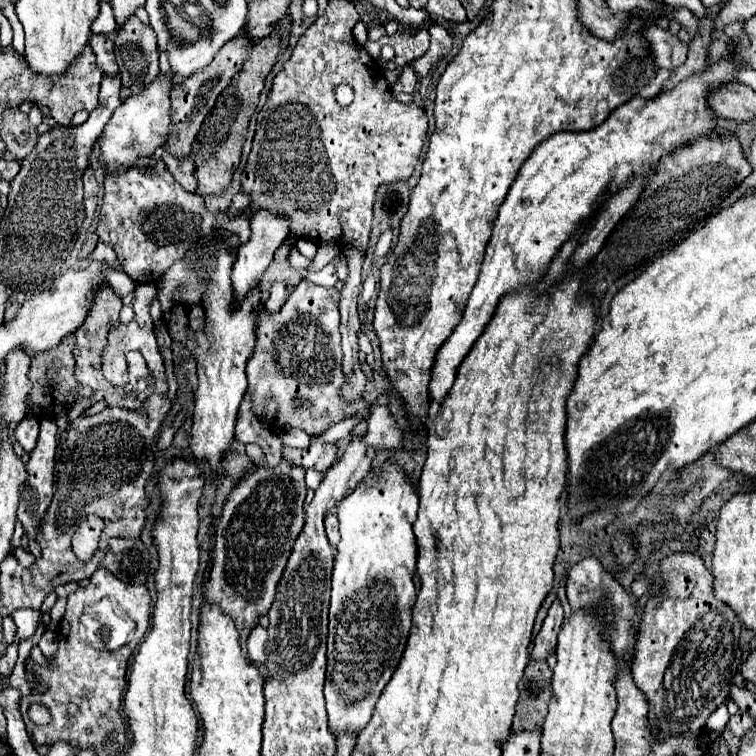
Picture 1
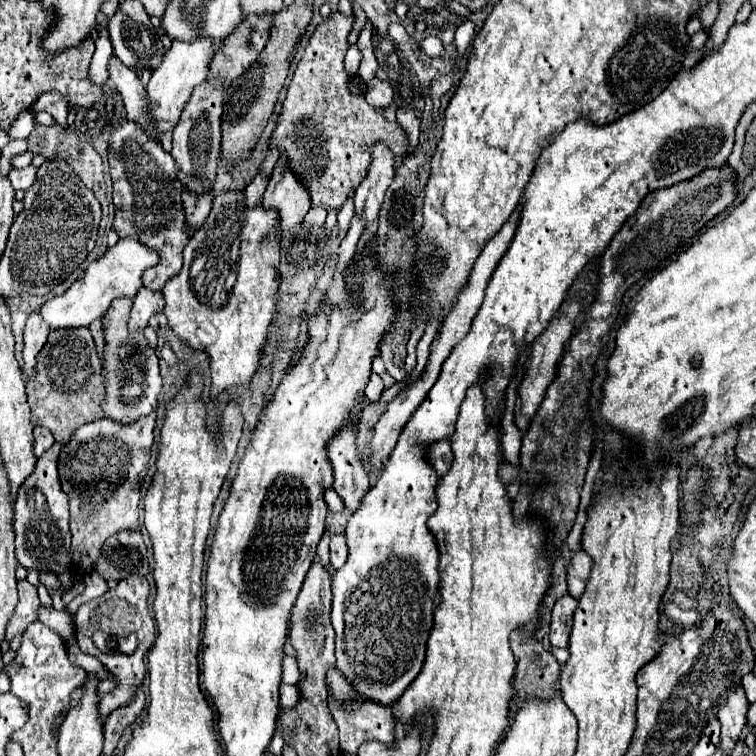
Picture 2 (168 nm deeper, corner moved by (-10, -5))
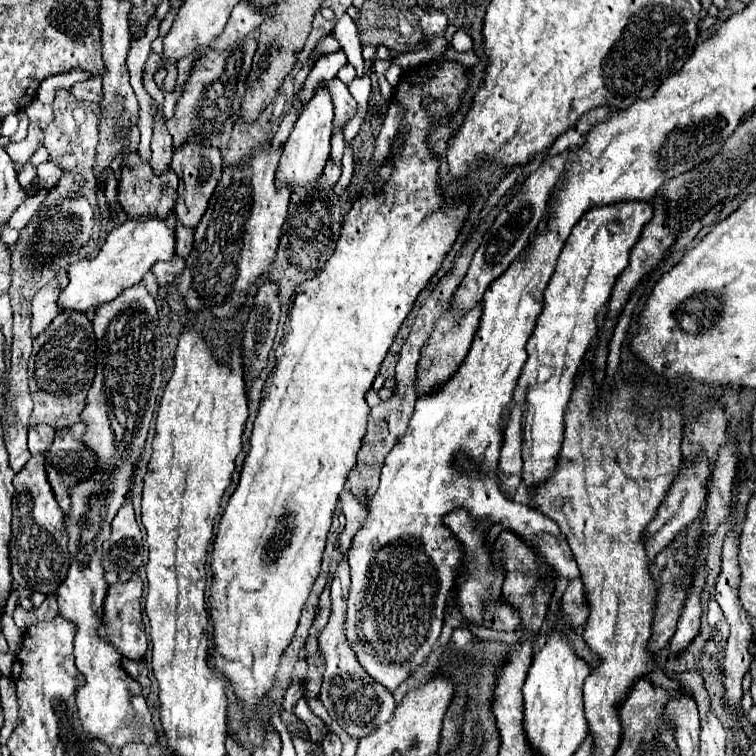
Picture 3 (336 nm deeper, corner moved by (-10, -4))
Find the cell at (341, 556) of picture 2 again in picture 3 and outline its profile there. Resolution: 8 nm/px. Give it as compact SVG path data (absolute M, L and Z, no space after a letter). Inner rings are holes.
M342 558L338 562L334 576L332 576L332 582L330 582L330 588L332 588L330 622L318 638L318 648L322 650L324 660L326 660L320 700L322 700L322 704L328 710L332 720L340 722L342 728L350 736L362 738L362 736L368 736L370 732L374 732L380 724L388 722L394 716L396 702L394 702L392 694L386 692L386 688L376 684L374 680L370 680L370 676L366 676L366 672L362 672L362 666L358 664L358 660L354 660L354 648L350 648L350 644L346 644L342 618L344 618L344 606L346 606L344 602L346 602L348 586L350 586L350 570L348 570L346 558Z

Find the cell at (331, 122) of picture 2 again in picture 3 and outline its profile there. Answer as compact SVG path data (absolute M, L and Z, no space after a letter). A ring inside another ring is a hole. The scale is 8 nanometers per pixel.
M330 80L326 82L326 90L332 96L334 102L334 128L332 132L340 132L348 120L352 120L358 114L358 104L348 92L346 84L340 80Z

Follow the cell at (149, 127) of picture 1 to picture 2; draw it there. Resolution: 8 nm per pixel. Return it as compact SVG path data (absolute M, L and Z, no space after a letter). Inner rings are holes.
M196 37L194 41L172 41L172 47L164 53L162 63L158 69L154 69L150 83L146 85L148 91L148 107L150 115L154 117L154 125L158 135L162 137L166 131L174 129L178 123L178 117L190 99L190 93L196 85L200 85L206 79L206 69L212 59L210 53L210 37Z

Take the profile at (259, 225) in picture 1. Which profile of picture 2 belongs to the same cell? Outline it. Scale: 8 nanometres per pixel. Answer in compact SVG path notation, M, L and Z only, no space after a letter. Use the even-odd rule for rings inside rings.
M282 157L270 177L270 183L266 187L262 205L266 209L274 207L280 213L280 237L284 237L288 231L296 229L304 215L310 209L310 195L306 193L306 187L294 177L294 173L288 169L286 157Z

